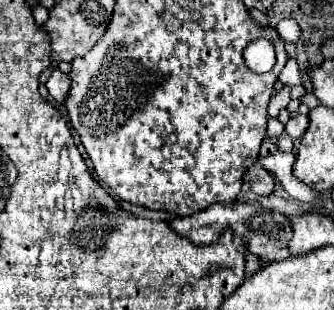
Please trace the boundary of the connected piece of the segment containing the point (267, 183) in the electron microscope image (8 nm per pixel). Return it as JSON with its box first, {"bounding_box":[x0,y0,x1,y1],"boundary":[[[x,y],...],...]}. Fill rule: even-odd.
{"bounding_box":[243,160,275,196],"boundary":[[[257,160],[257,162],[245,172],[243,182],[249,184],[249,188],[251,188],[255,194],[259,194],[259,196],[271,194],[271,192],[273,192],[273,186],[275,186],[275,178],[263,168],[261,160]]]}

